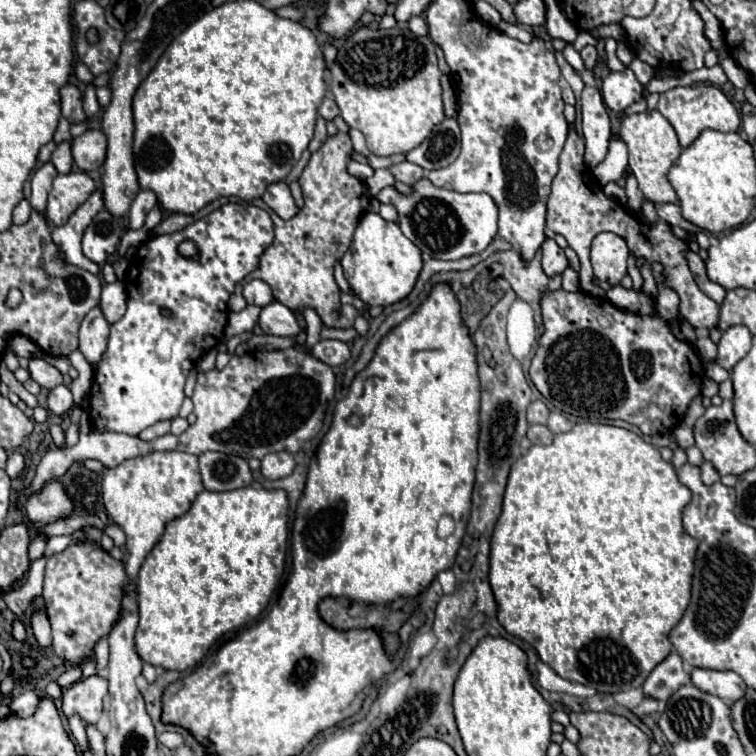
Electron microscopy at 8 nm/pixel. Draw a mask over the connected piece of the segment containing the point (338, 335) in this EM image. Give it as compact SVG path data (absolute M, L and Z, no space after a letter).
M321 327L321 339L337 339L337 341L353 341L357 337L355 329L329 329L329 327Z

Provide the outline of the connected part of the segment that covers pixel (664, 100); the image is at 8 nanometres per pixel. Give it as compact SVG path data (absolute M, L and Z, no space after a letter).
M695 85L695 87L675 87L659 97L657 105L659 113L673 125L681 147L689 147L703 129L715 129L715 131L737 131L739 129L739 113L733 107L733 103L723 95L721 89L713 85Z

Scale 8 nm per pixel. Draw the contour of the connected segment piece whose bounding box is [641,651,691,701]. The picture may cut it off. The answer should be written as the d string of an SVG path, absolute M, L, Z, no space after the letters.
M671 651L645 679L643 683L643 697L653 697L657 701L667 701L675 689L679 689L681 685L689 683L689 671L683 665L683 659Z

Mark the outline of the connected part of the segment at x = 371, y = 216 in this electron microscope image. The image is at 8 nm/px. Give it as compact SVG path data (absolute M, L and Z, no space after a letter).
M365 213L341 259L341 265L355 297L359 297L367 307L385 307L409 295L423 261L421 251L401 233L397 223L385 221L375 213Z

